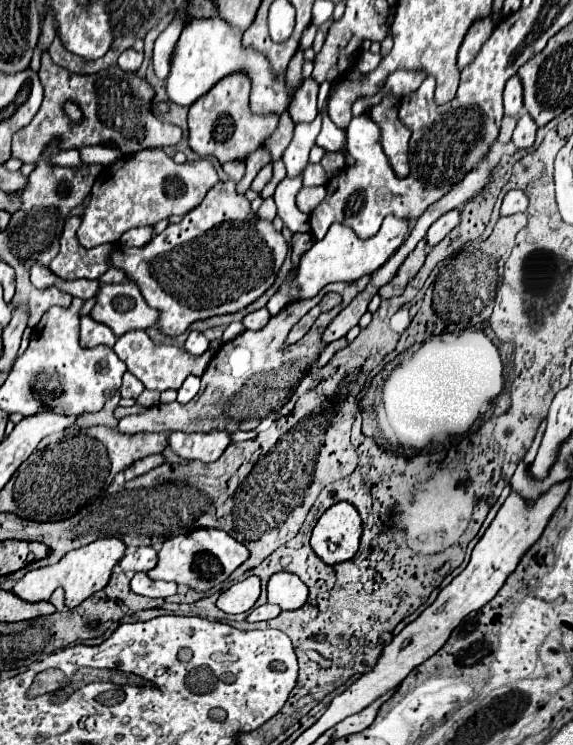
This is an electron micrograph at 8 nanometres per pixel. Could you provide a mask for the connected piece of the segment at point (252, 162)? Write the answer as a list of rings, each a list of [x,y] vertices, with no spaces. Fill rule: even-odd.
[[[259,148],[259,150],[255,150],[253,154],[249,154],[249,156],[245,158],[245,162],[247,162],[247,172],[245,172],[243,180],[237,182],[237,192],[239,192],[239,194],[245,194],[245,190],[249,190],[249,186],[251,186],[253,178],[257,176],[257,172],[259,172],[265,164],[271,162],[271,156],[269,156],[267,150]]]

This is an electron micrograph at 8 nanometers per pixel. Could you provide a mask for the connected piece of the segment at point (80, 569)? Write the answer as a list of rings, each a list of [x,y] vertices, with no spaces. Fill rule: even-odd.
[[[103,538],[97,542],[91,542],[89,546],[83,546],[79,550],[69,552],[59,564],[55,566],[47,566],[47,568],[39,568],[39,570],[31,570],[27,572],[15,586],[13,586],[13,594],[25,602],[41,602],[41,600],[49,600],[49,596],[53,594],[55,588],[63,588],[65,590],[65,606],[69,610],[73,610],[75,606],[79,606],[83,600],[87,600],[91,594],[103,590],[111,578],[111,570],[113,566],[123,558],[125,554],[125,546],[123,542],[115,540],[115,538]]]

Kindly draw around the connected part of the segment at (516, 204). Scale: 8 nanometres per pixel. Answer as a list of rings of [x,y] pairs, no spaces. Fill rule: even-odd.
[[[509,190],[503,198],[501,204],[501,214],[509,216],[509,214],[517,214],[517,212],[525,212],[527,210],[527,196],[523,190]]]

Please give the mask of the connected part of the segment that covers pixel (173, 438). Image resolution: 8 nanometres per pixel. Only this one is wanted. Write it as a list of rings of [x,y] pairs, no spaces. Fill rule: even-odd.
[[[213,430],[209,434],[167,434],[169,446],[185,460],[215,462],[223,450],[231,444],[227,430]]]

